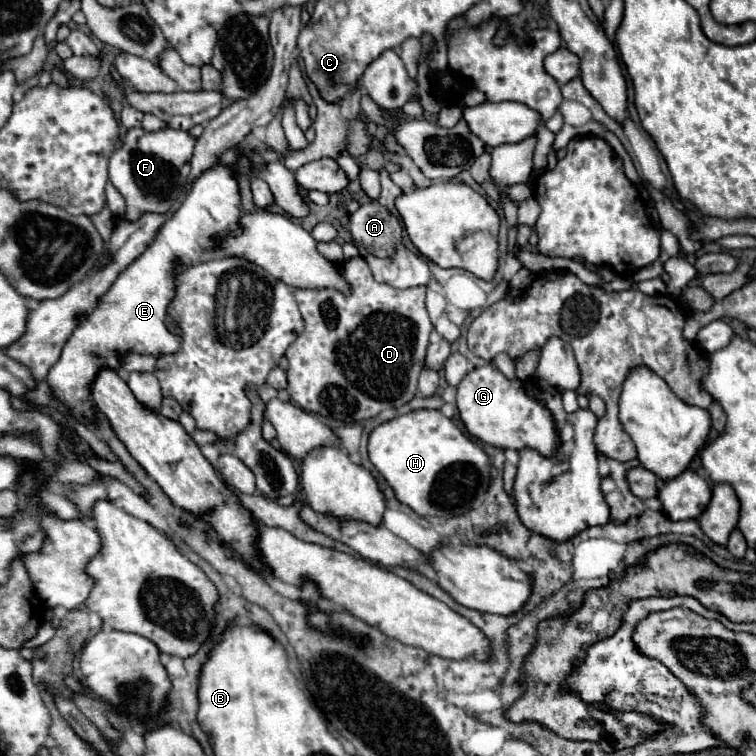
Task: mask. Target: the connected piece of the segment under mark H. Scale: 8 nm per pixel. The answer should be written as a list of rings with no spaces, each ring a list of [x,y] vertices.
[[[436,409],[410,411],[378,425],[370,433],[368,455],[394,489],[396,499],[420,517],[462,515],[482,503],[490,485],[488,455]]]

